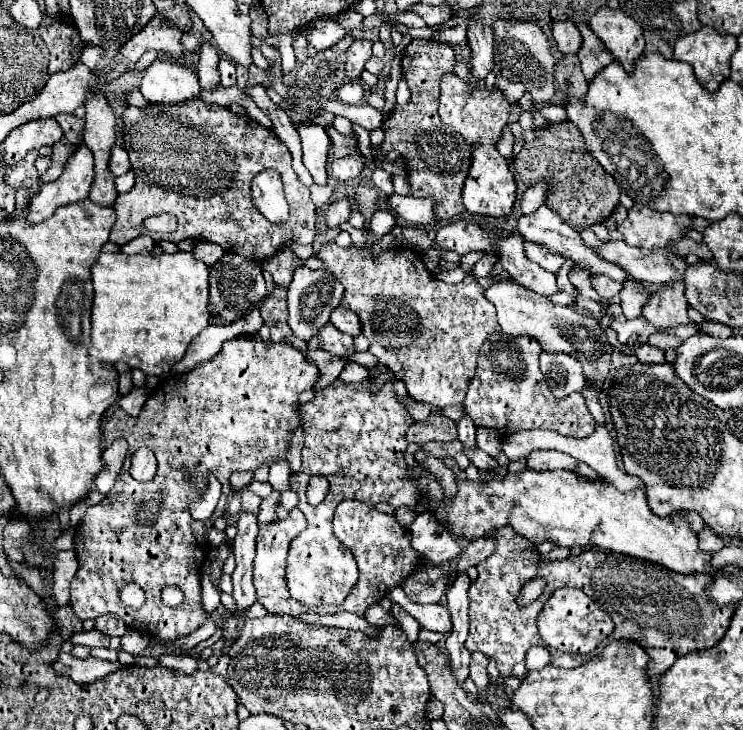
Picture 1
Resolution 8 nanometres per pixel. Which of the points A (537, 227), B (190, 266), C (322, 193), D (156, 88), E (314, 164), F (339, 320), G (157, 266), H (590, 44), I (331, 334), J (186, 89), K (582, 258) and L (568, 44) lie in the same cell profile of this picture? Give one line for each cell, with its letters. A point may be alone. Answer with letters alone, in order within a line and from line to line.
A K
B G
C
D J
E
F
H
I
L

